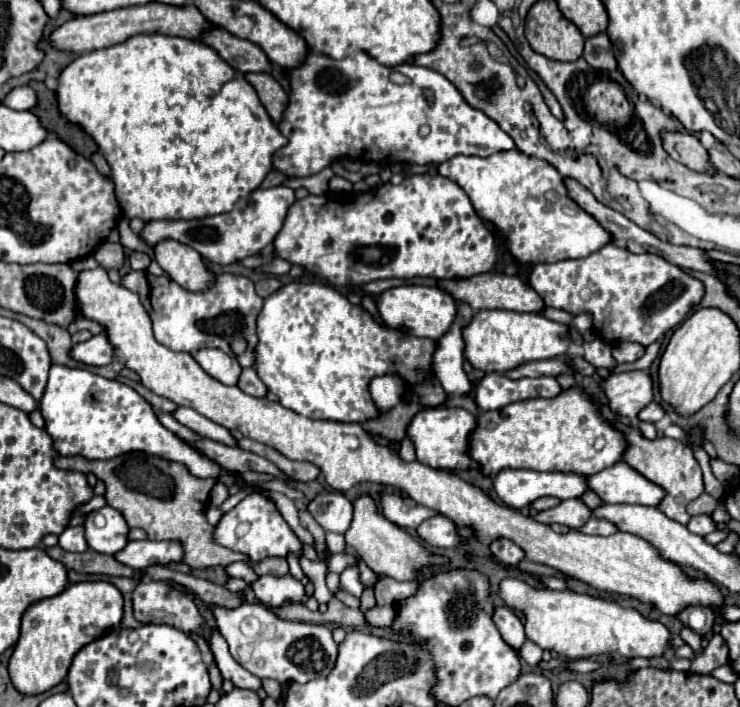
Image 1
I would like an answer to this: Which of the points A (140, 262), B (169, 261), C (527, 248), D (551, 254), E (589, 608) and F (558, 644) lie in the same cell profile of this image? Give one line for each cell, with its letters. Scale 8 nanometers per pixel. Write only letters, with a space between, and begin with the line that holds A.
A
B
C D
E F

